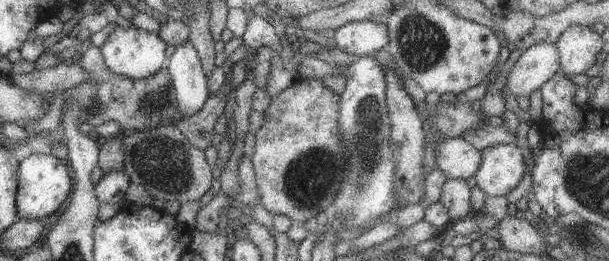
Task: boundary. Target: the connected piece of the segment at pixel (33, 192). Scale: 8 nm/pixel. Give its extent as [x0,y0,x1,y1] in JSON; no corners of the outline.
[16,154,73,219]

